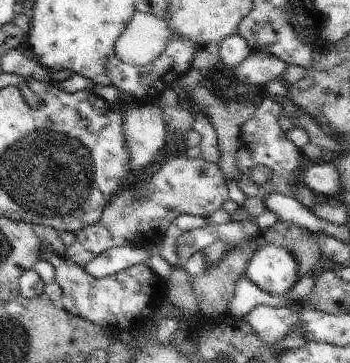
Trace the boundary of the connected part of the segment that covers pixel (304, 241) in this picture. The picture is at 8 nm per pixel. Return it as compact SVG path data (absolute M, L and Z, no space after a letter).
M277 221L274 226L263 229L261 235L268 243L282 246L298 259L300 279L311 274L312 265L316 264L322 255L319 238L292 221Z

